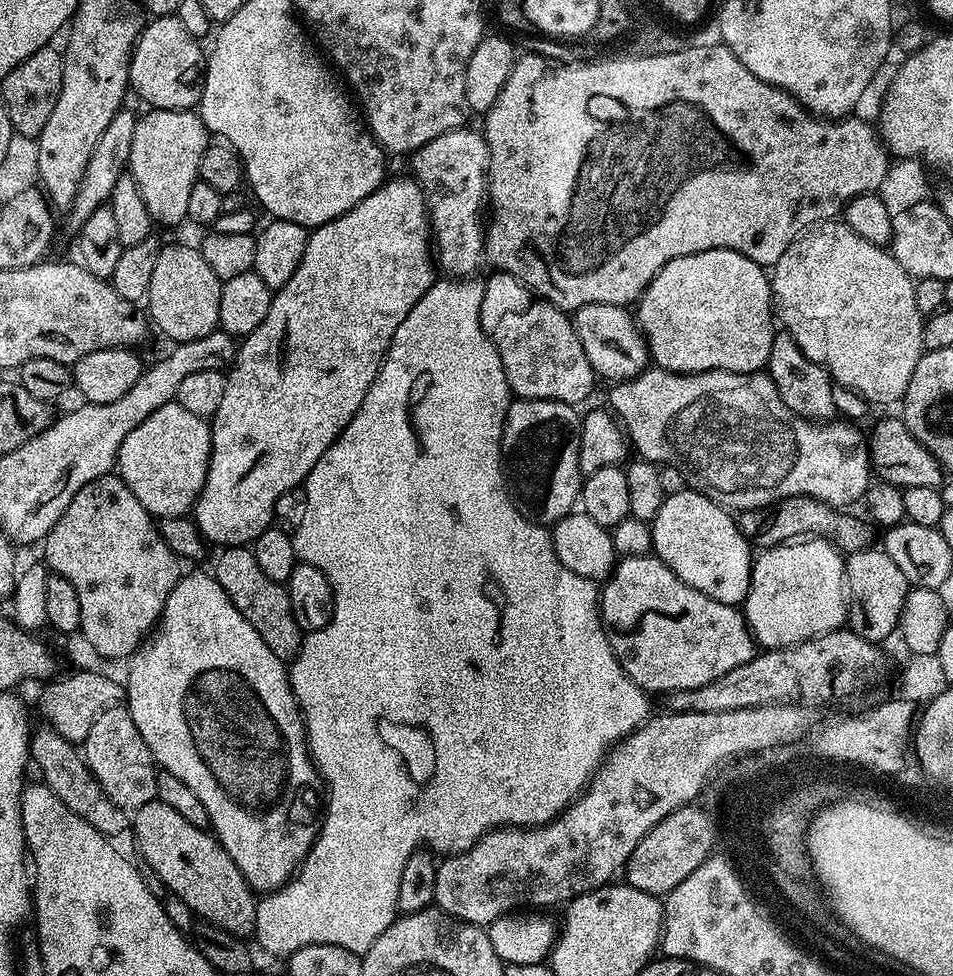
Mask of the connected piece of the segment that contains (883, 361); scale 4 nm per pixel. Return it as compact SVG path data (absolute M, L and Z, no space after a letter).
M839 219L825 220L812 225L808 231L803 232L789 246L786 254L782 254L782 258L778 258L778 262L771 265L770 283L772 285L772 307L775 319L778 321L779 327L787 335L794 338L794 342L799 346L803 356L810 362L822 366L835 383L862 394L873 405L892 404L895 400L897 403L903 397L904 392L908 389L910 378L914 374L914 366L918 366L920 357L926 351L924 346L925 317L921 316L918 306L914 303L913 277L908 276L906 270L902 270L902 266L898 266L898 262L893 258L891 251L885 250L881 245L871 244L869 240L862 238L854 230L850 230L847 224Z

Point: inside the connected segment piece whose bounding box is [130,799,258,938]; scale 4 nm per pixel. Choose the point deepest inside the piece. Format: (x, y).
(189, 861)

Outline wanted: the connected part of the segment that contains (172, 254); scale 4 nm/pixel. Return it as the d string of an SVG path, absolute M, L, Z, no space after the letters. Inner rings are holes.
M165 243L157 256L154 274L151 275L146 297L147 315L151 323L155 327L157 324L172 342L206 338L206 334L217 331L220 322L221 283L214 270L206 266L206 258L202 258L199 247Z

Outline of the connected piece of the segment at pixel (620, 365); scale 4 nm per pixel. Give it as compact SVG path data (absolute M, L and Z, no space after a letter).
M591 304L575 309L574 323L576 333L590 358L590 366L597 377L608 379L608 382L631 380L649 367L650 357L648 344L640 333L635 315L627 307L619 304Z

